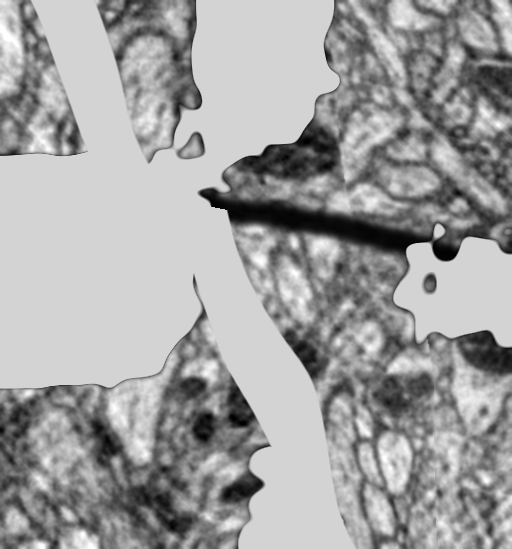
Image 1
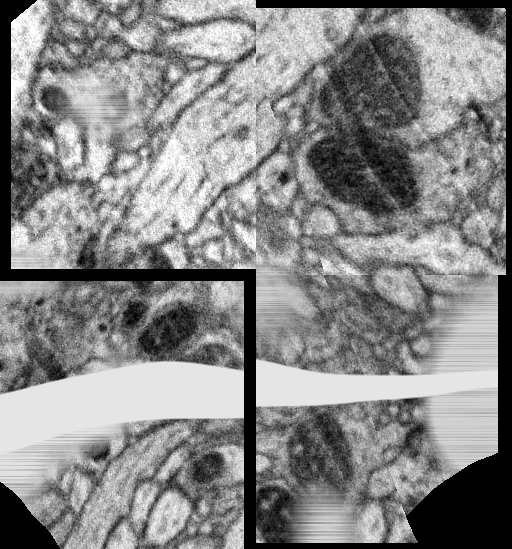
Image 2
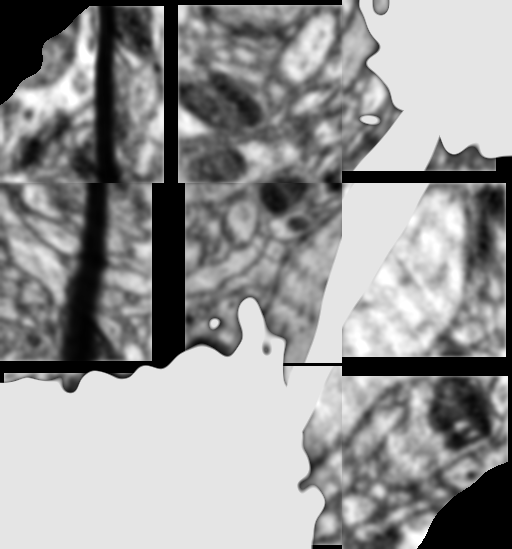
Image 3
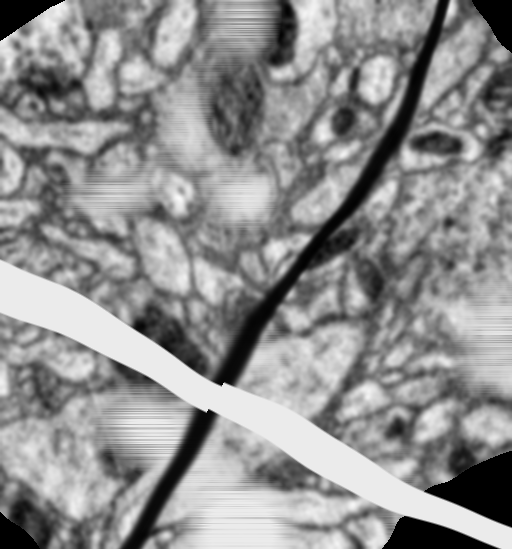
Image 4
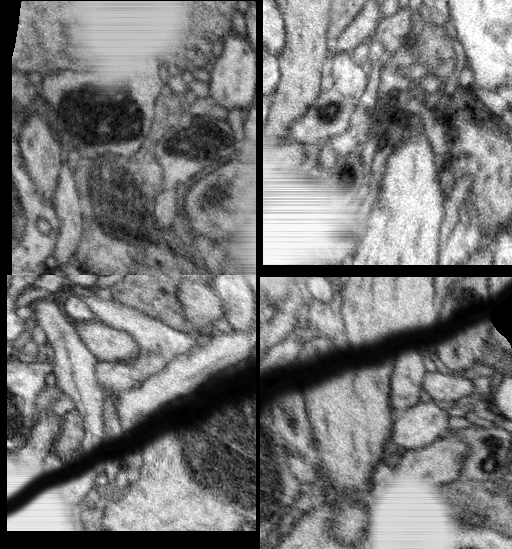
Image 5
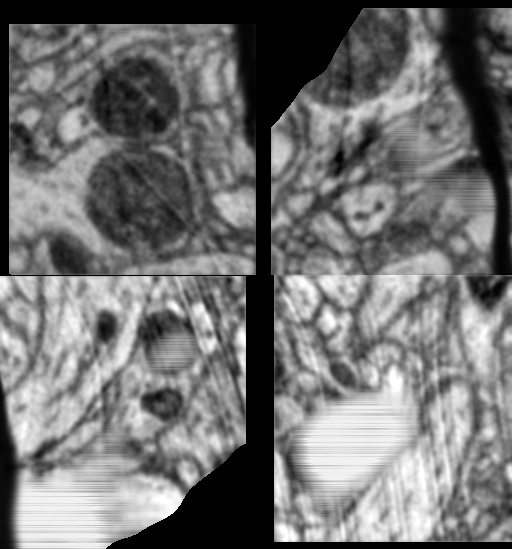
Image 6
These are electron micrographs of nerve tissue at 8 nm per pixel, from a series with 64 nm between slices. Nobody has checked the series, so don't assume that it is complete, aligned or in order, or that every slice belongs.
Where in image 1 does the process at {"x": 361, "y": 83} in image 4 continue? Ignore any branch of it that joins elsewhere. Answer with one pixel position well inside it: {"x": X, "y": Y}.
{"x": 395, "y": 454}

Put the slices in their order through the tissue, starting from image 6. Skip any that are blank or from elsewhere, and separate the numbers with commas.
6, 3, 5, 1, 2, 4

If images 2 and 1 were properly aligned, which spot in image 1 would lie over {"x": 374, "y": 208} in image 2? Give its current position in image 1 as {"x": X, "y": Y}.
{"x": 319, "y": 167}

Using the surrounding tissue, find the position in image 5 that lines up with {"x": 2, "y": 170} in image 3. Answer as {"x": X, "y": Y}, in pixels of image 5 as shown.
{"x": 25, "y": 292}

